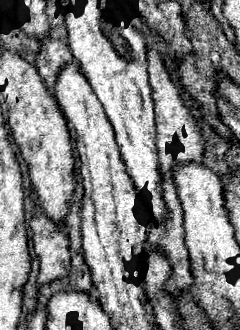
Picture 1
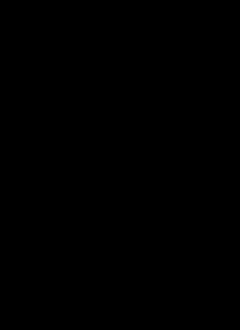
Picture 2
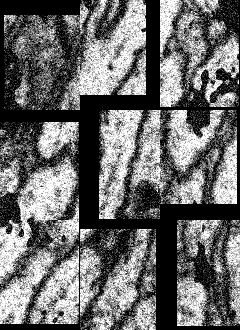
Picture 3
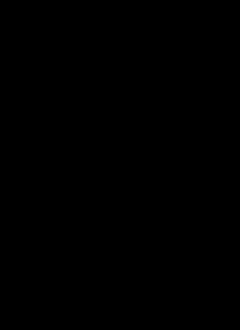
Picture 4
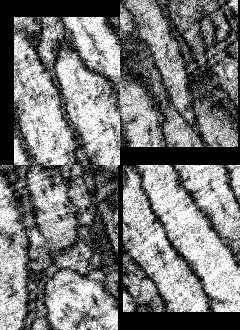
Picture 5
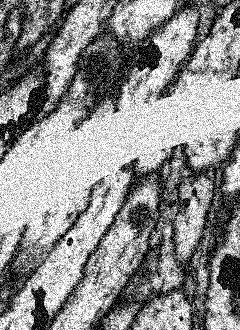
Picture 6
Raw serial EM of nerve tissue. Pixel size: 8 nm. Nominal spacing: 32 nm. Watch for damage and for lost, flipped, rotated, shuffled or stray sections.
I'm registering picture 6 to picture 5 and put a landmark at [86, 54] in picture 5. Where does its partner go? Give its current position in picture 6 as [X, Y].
[165, 22]

